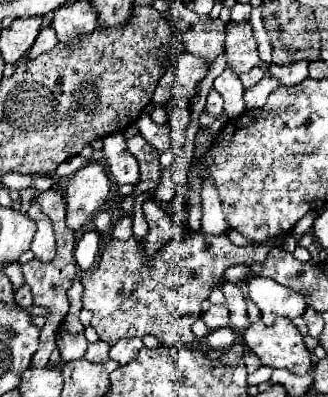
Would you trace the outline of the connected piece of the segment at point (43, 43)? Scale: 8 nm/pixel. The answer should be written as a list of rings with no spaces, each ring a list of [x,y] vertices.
[[[48,24],[48,26],[44,26],[44,28],[40,30],[40,34],[38,34],[38,38],[36,38],[34,46],[32,46],[32,48],[30,48],[30,52],[28,52],[28,58],[30,58],[30,60],[32,60],[32,58],[36,58],[36,56],[40,56],[40,54],[44,54],[44,52],[52,50],[56,44],[58,44],[56,32],[54,32],[54,30],[52,30],[52,26]]]

